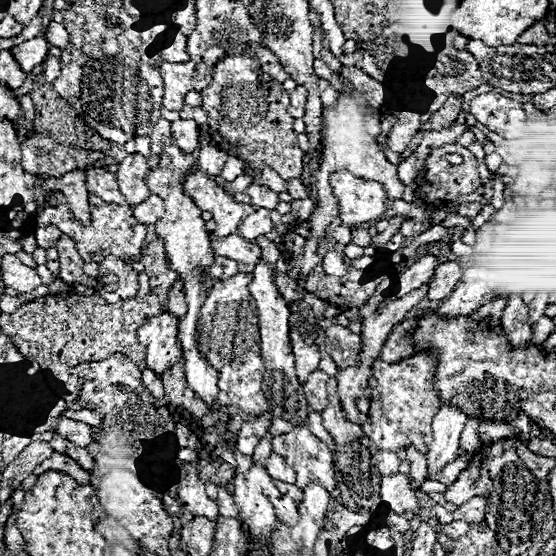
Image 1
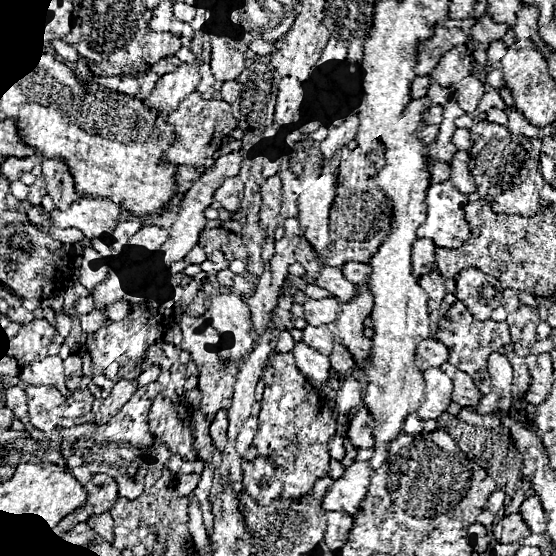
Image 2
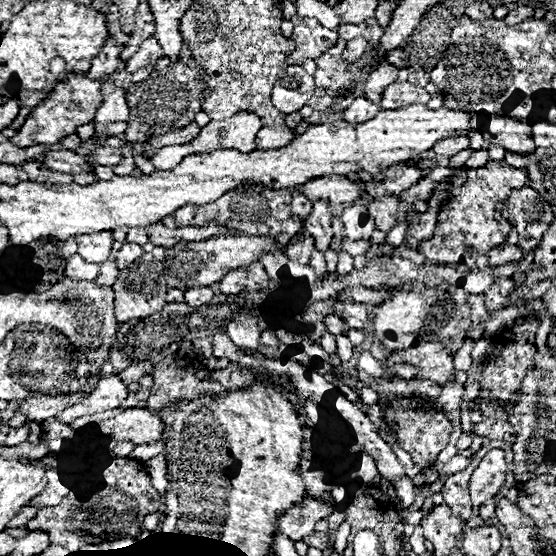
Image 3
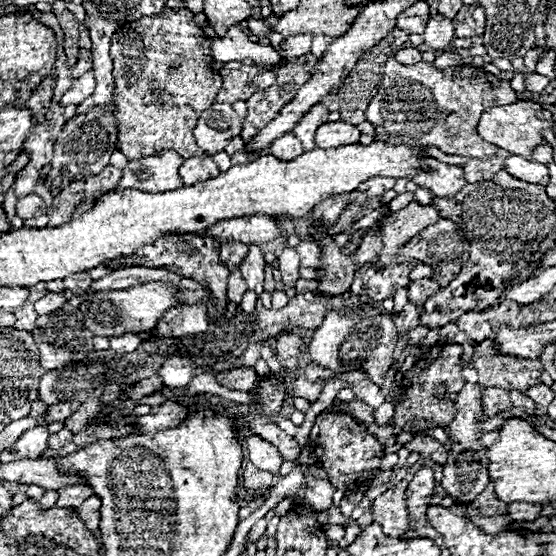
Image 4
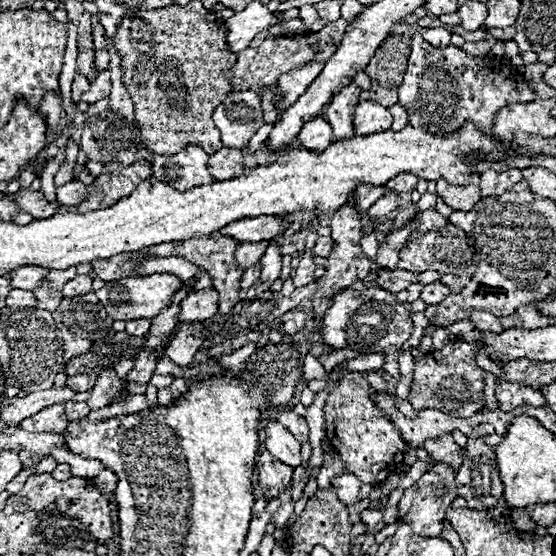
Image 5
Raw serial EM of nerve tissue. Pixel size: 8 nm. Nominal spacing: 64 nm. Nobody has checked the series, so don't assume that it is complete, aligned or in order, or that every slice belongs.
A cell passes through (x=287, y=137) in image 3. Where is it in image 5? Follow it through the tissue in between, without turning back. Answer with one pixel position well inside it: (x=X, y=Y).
(x=229, y=163)

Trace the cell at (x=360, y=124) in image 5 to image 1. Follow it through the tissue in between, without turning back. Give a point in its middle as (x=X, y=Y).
(x=132, y=175)

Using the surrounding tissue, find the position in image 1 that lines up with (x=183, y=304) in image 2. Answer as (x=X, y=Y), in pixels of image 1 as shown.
(x=403, y=203)

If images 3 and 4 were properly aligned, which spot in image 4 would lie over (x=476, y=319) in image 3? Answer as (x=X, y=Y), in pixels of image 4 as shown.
(x=396, y=345)

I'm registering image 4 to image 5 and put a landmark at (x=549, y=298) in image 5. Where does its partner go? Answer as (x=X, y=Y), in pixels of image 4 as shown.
(x=537, y=289)

